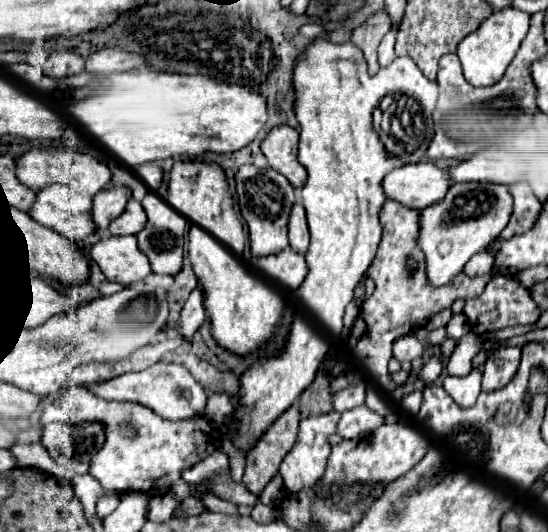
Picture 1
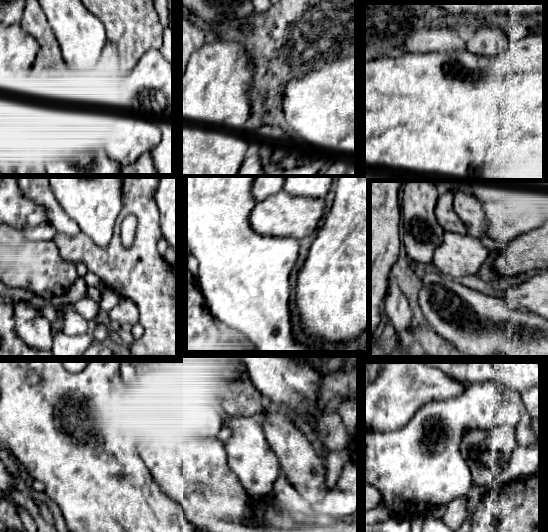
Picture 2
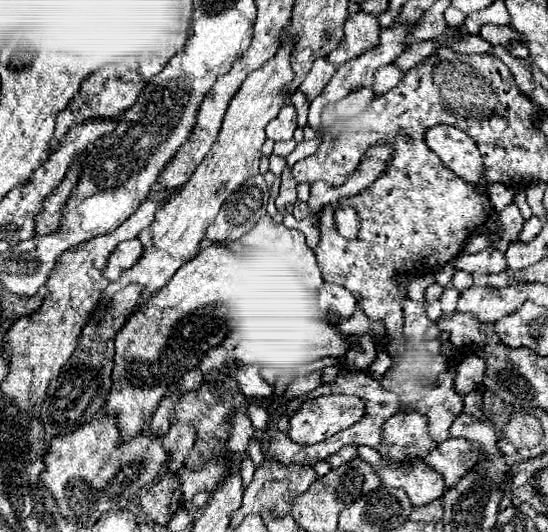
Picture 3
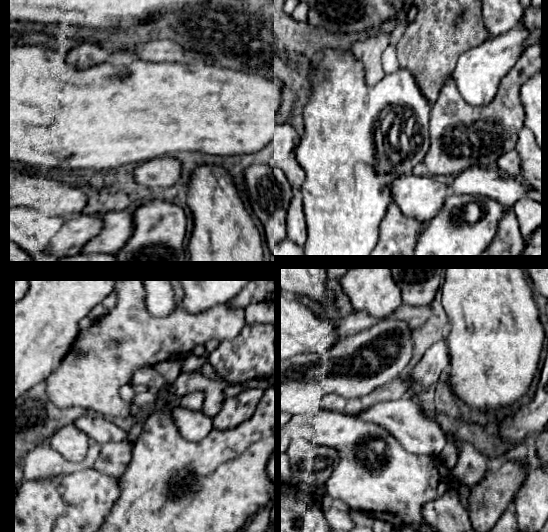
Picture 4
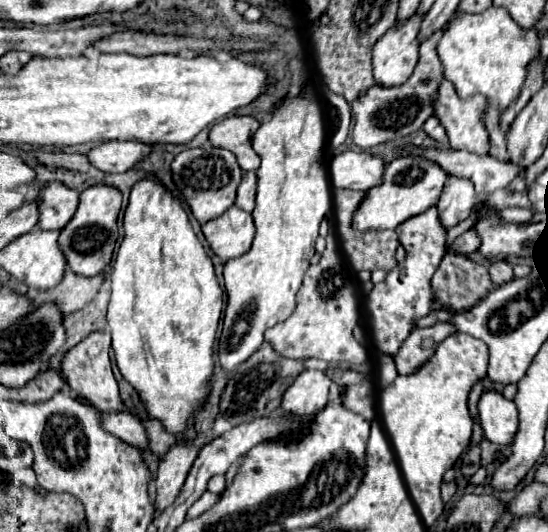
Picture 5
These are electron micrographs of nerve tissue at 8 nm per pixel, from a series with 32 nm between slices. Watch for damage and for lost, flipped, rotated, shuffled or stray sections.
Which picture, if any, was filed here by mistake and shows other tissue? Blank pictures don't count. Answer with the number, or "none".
3

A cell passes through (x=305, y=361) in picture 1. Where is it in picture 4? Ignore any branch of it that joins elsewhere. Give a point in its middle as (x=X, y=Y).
(x=342, y=201)

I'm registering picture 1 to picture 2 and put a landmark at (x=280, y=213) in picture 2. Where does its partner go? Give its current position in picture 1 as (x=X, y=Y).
(x=282, y=269)

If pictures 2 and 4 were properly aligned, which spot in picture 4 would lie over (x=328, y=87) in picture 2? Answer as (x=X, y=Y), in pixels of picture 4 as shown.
(x=250, y=95)

